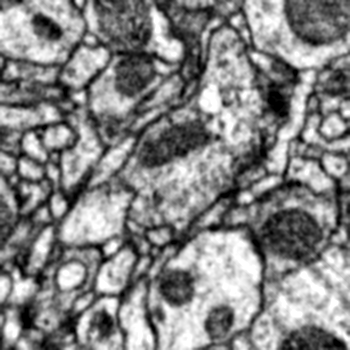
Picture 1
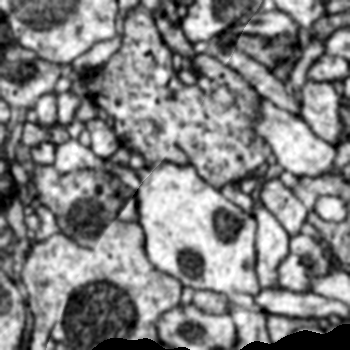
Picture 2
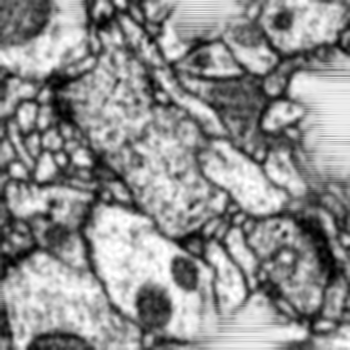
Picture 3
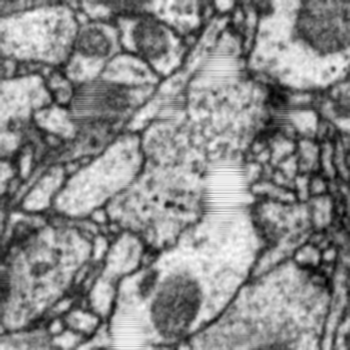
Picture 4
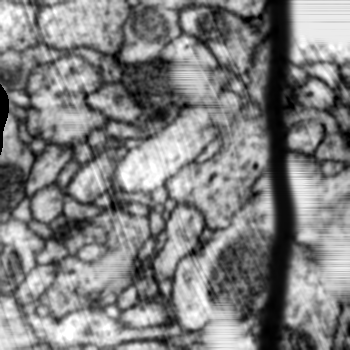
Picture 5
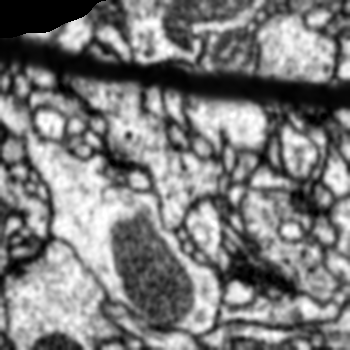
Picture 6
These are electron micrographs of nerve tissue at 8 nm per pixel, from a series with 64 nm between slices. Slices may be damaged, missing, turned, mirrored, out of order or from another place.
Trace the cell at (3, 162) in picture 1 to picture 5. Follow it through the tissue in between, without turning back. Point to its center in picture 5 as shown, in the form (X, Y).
(47, 163)

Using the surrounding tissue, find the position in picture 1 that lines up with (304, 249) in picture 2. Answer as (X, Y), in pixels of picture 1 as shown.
(103, 314)

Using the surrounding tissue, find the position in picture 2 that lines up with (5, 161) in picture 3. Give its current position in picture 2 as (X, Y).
(29, 143)

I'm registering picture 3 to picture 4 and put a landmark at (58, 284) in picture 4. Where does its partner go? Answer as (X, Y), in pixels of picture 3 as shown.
(273, 276)

